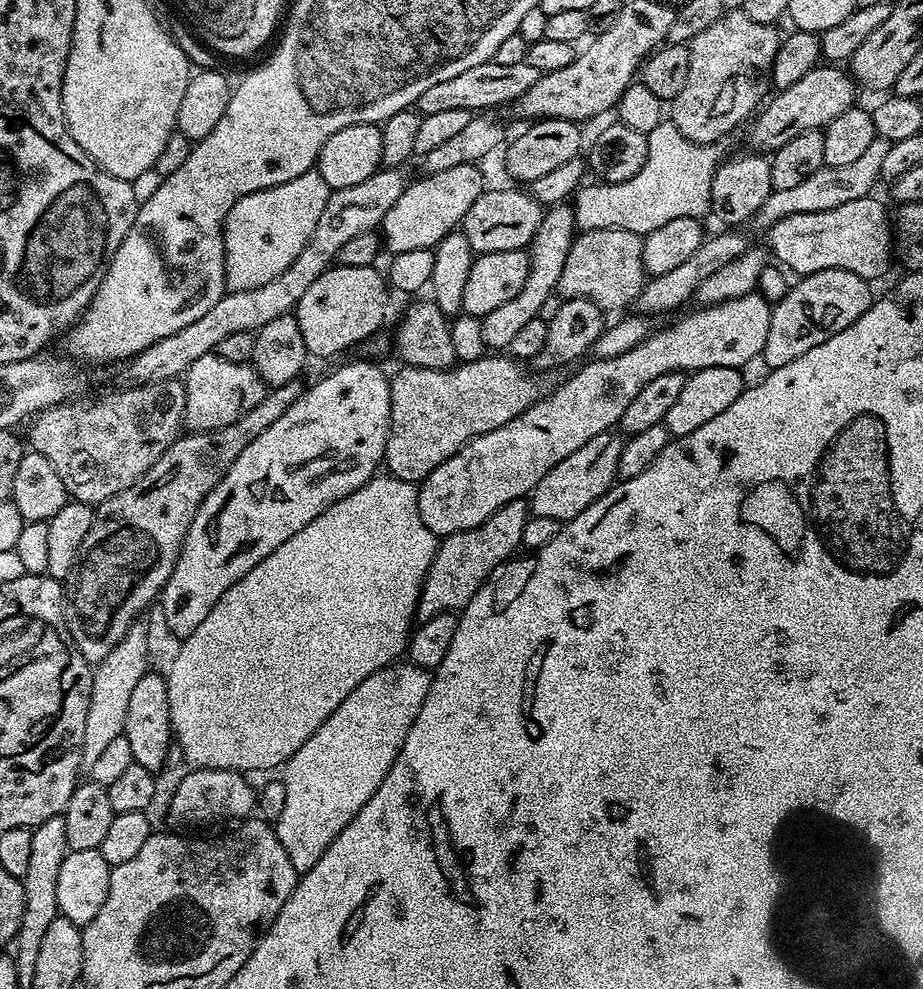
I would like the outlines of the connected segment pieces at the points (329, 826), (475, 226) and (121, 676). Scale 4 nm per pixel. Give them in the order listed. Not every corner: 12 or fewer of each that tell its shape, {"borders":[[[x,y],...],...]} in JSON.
{"borders":[[[393,662],[283,765],[274,827],[308,872],[390,774],[430,694]],[[489,187],[466,210],[473,253],[524,250],[545,209],[527,191]],[[143,623],[95,665],[81,765],[124,735],[130,694],[150,671]]]}

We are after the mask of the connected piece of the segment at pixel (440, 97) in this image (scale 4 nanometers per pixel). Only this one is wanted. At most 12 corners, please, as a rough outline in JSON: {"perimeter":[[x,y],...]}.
{"perimeter":[[527,59],[470,66],[416,100],[424,116],[509,105],[541,75]]}

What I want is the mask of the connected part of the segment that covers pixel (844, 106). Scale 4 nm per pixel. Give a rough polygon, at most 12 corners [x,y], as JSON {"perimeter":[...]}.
{"perimeter":[[817,66],[755,113],[751,147],[774,153],[857,103],[843,67]]}

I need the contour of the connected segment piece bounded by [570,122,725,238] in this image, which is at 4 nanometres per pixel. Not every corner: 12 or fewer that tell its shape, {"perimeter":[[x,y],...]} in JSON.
{"perimeter":[[671,122],[647,133],[646,166],[585,183],[577,229],[643,238],[674,218],[711,213],[725,155]]}

